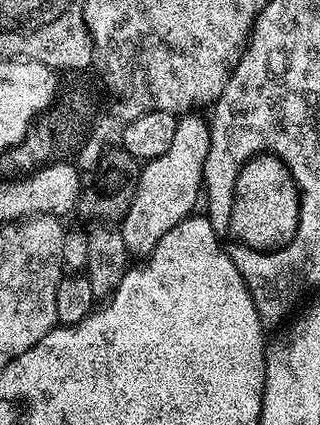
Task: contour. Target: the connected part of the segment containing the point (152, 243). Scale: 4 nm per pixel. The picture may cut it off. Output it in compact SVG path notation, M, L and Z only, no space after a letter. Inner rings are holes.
M187 113L178 119L176 125L176 133L172 140L172 145L166 150L161 157L149 160L139 170L138 184L136 185L136 193L132 197L132 201L125 208L124 214L120 219L120 233L124 237L124 245L131 256L149 257L156 249L156 245L160 241L160 237L164 237L164 233L168 233L168 229L172 229L176 225L180 225L180 221L189 219L194 207L199 206L200 196L204 191L202 174L204 173L204 161L210 152L210 124L205 118L201 119L201 114Z

